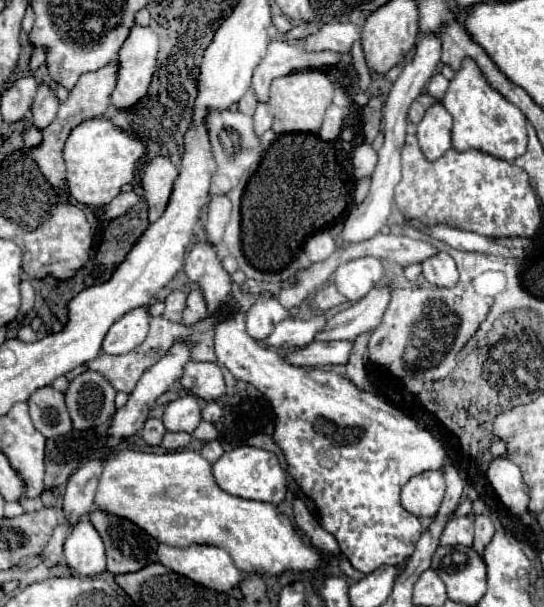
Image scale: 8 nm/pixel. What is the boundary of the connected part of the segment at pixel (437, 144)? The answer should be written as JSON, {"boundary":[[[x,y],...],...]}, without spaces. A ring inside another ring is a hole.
{"boundary":[[[442,101],[428,107],[424,119],[418,123],[416,137],[430,161],[442,157],[452,147],[452,115],[446,111]]]}

